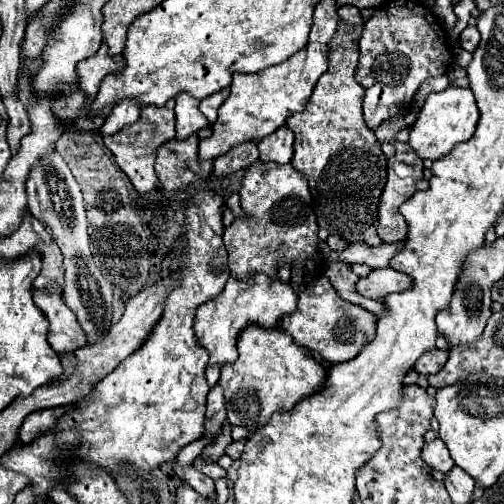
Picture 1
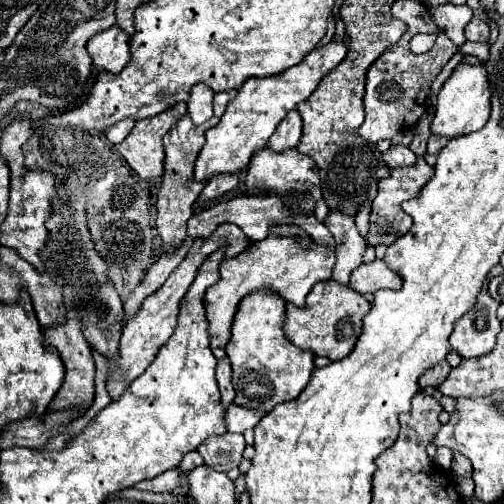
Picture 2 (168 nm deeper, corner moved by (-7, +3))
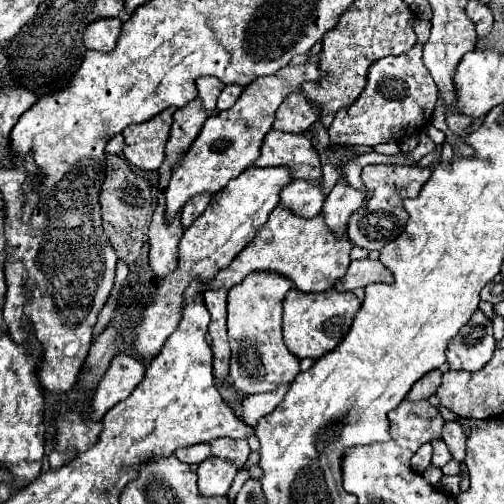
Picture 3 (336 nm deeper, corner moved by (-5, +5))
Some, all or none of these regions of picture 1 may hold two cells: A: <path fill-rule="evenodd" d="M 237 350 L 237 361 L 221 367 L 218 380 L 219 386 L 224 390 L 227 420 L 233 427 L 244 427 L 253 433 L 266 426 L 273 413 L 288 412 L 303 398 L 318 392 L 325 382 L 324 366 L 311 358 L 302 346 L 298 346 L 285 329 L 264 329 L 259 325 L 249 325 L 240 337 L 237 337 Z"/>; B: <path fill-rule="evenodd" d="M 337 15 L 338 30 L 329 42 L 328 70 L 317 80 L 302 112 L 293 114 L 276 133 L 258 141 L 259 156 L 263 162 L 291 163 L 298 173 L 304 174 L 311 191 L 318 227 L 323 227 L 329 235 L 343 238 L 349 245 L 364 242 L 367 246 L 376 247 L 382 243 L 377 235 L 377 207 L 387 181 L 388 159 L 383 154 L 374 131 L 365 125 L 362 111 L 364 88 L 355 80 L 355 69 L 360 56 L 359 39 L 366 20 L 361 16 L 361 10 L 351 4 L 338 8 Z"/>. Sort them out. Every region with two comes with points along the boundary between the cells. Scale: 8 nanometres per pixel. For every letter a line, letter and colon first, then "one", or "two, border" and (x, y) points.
A: one
B: two, border (286, 124), (293, 134), (293, 153), (290, 157), (290, 162)

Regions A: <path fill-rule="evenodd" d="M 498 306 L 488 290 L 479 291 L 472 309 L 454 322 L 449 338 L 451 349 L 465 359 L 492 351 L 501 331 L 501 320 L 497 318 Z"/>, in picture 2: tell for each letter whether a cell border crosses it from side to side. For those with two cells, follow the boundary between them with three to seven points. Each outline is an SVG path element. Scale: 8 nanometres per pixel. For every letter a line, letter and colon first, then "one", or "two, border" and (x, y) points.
A: one

